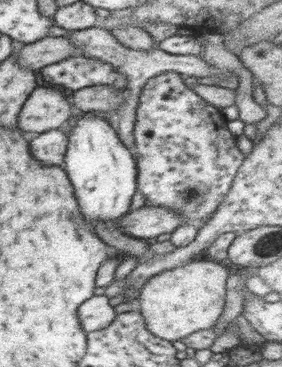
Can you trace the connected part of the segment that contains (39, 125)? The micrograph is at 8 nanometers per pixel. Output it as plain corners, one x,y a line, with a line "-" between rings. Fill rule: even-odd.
38,87
23,103
17,127
26,135
36,135
66,126
71,106
60,91

